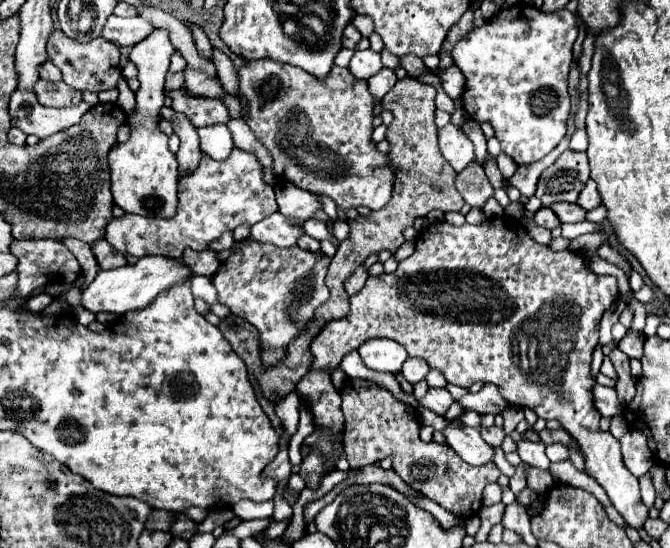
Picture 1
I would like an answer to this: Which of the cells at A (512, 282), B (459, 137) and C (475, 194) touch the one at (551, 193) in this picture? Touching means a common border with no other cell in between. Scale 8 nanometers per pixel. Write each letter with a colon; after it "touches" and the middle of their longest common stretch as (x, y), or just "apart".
A: apart
B: apart
C: apart

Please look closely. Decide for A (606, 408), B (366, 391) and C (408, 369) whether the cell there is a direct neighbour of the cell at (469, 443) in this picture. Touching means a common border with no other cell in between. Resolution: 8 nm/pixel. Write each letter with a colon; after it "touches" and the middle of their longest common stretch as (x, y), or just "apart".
A: apart
B: touches (463, 459)
C: apart

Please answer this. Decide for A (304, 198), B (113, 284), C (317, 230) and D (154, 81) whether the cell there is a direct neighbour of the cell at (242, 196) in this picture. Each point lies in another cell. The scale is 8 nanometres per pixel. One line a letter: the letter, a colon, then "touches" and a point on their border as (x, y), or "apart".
A: touches (275, 198)
B: touches (155, 255)
C: apart
D: touches (161, 216)

